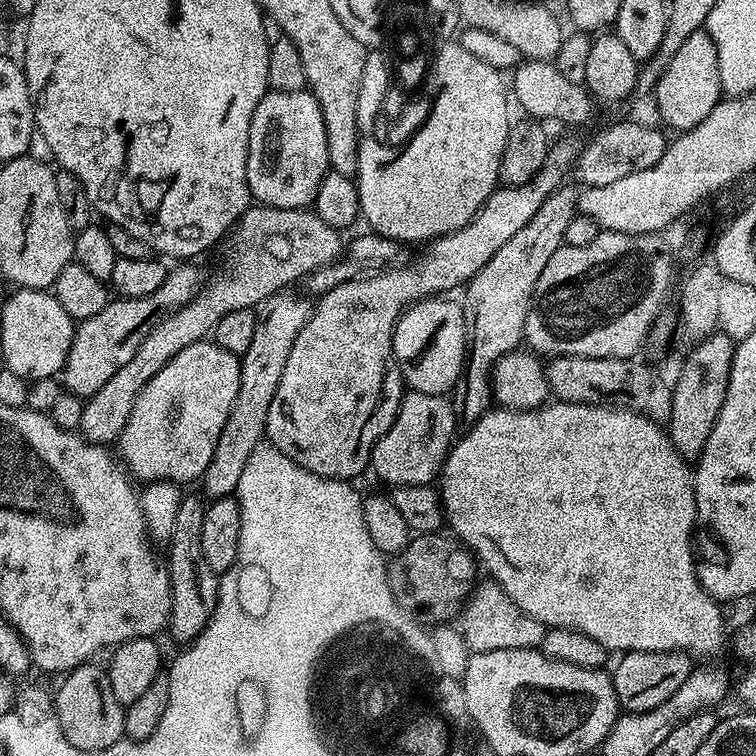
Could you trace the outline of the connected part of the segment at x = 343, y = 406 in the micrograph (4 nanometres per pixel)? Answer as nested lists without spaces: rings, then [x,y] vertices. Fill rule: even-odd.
[[[576,136],[555,137],[554,143],[546,154],[546,162],[542,162],[542,170],[530,178],[530,182],[519,184],[516,188],[497,186],[486,198],[486,202],[456,232],[438,236],[427,245],[425,256],[409,259],[408,263],[389,268],[386,272],[365,275],[350,282],[342,282],[342,286],[334,286],[324,296],[315,301],[309,311],[306,326],[294,338],[294,346],[290,346],[290,358],[286,358],[286,370],[282,370],[282,382],[278,382],[278,390],[274,390],[274,402],[270,402],[268,415],[267,439],[272,447],[282,450],[298,466],[310,470],[326,480],[351,481],[351,476],[359,474],[363,468],[369,467],[374,446],[386,434],[386,430],[394,422],[400,409],[400,397],[406,391],[406,385],[400,375],[400,367],[392,354],[392,339],[398,318],[418,300],[427,300],[437,294],[448,294],[451,288],[467,285],[538,214],[538,206],[550,198],[555,188],[565,183],[564,175],[571,173],[576,167],[576,160],[583,150],[585,141]]]

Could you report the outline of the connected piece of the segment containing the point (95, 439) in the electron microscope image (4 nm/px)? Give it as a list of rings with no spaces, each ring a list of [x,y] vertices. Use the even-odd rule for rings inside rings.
[[[250,206],[231,233],[229,260],[209,280],[207,277],[206,283],[186,306],[166,317],[142,338],[138,354],[134,354],[102,390],[84,400],[79,435],[92,444],[111,445],[111,440],[113,443],[126,426],[130,410],[134,410],[134,402],[146,382],[150,382],[174,354],[182,354],[186,346],[194,346],[194,342],[205,339],[230,310],[255,309],[256,304],[263,305],[276,293],[295,285],[292,284],[295,280],[303,281],[314,270],[340,259],[346,248],[340,236],[341,233],[326,226],[314,210]]]

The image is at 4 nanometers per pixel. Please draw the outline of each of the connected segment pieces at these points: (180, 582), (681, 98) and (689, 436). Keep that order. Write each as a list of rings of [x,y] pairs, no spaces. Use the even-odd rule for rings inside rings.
[[[185,495],[178,506],[178,514],[174,517],[174,534],[166,544],[166,563],[172,583],[172,609],[167,631],[172,632],[174,639],[184,640],[183,642],[195,640],[196,635],[206,627],[212,617],[212,611],[216,608],[216,599],[220,597],[217,573],[212,572],[210,566],[206,566],[206,558],[202,558],[202,518],[206,504],[197,496]]]
[[[701,30],[690,34],[690,38],[682,42],[678,54],[670,58],[670,66],[666,66],[662,78],[656,83],[655,96],[656,108],[660,111],[661,118],[670,127],[676,128],[677,133],[698,126],[698,122],[702,122],[702,118],[706,118],[706,114],[714,110],[714,106],[722,98],[722,93],[718,70],[718,50],[708,37],[707,31]]]
[[[713,334],[706,337],[699,345],[687,353],[684,365],[678,368],[678,375],[672,389],[672,413],[666,425],[666,431],[672,444],[685,458],[699,457],[706,446],[706,438],[710,438],[710,430],[714,430],[714,422],[718,418],[718,410],[722,410],[722,402],[726,398],[728,375],[732,365],[734,341],[728,335]]]

